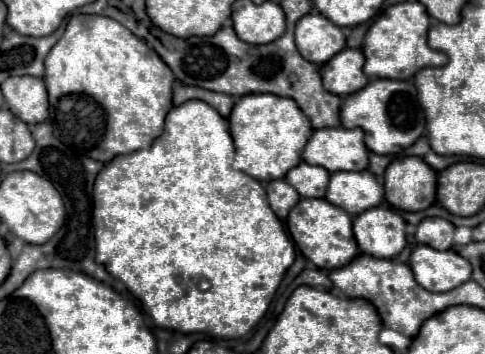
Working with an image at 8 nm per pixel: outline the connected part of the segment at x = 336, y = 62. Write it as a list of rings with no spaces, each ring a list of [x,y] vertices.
[[[343,49],[341,53],[333,55],[321,71],[323,85],[329,93],[335,95],[351,95],[357,89],[367,85],[367,77],[363,73],[365,57],[361,49]]]

